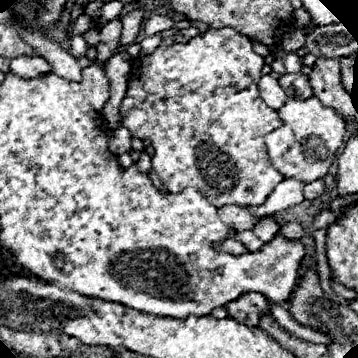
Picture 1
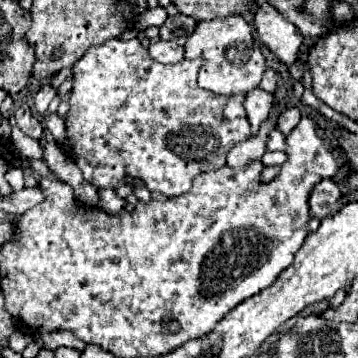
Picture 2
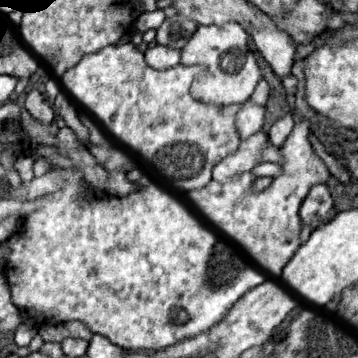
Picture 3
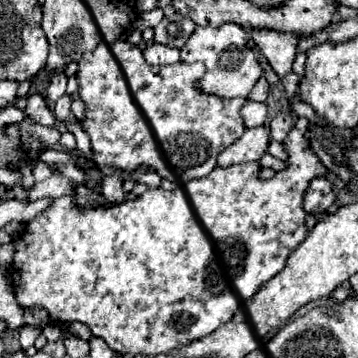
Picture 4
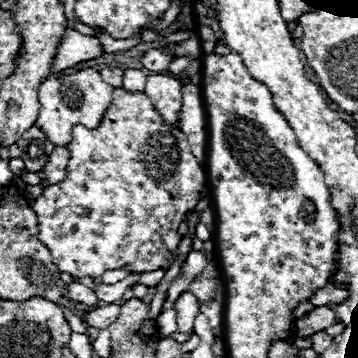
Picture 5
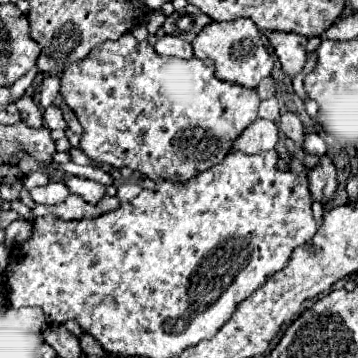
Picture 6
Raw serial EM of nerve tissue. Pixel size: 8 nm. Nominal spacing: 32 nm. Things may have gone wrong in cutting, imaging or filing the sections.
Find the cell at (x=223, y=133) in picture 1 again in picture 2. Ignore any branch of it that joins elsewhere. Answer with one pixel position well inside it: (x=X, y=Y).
(x=129, y=116)

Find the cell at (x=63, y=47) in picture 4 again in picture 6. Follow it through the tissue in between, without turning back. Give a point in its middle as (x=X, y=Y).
(x=74, y=9)

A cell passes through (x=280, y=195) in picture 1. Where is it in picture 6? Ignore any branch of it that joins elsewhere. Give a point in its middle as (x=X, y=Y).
(x=269, y=109)

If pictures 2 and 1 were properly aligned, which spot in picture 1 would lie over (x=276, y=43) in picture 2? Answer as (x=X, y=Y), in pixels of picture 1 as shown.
(x=346, y=174)

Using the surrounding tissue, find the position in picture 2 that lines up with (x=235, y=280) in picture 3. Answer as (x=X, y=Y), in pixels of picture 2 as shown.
(x=225, y=292)

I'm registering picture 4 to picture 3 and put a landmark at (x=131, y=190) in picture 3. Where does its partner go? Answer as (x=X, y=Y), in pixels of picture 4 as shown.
(x=129, y=199)

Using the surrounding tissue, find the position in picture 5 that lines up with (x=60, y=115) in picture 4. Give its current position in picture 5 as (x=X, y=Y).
(x=113, y=297)

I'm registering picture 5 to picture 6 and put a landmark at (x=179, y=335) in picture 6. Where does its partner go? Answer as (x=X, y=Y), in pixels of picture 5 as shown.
(x=317, y=206)

